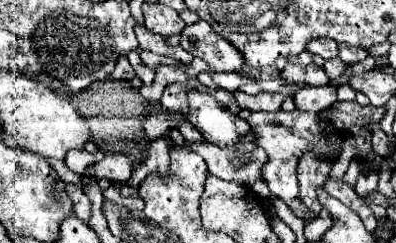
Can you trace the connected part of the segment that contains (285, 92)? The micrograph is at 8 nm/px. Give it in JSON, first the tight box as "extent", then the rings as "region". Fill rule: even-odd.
{"extent":[234,85,298,111],"region":[[[284,85],[284,87],[280,87],[274,93],[260,91],[258,95],[246,95],[244,91],[238,89],[238,91],[234,91],[234,97],[236,97],[236,101],[238,101],[238,105],[242,109],[250,109],[250,111],[278,111],[278,109],[282,109],[284,99],[294,97],[296,91],[298,91],[298,87],[294,87],[294,85]]]}

